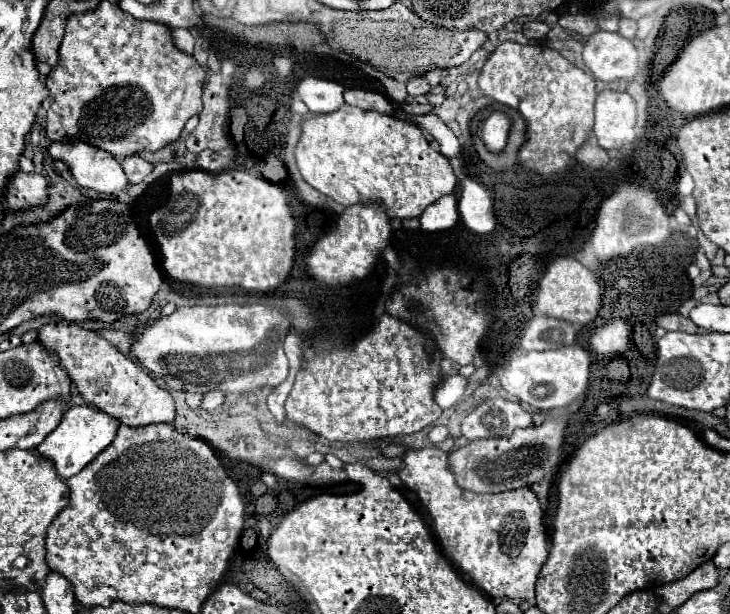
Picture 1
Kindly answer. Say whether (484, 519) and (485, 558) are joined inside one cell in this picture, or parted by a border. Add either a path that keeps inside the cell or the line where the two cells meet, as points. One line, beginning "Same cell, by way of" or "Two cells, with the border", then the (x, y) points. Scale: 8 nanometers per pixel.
Same cell, by way of (472, 541), (477, 563), (484, 563)

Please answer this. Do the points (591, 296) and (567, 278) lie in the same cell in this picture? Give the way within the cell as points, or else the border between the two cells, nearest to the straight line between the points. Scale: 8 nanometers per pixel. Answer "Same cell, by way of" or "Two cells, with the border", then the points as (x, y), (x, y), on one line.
Same cell, by way of (582, 283)

